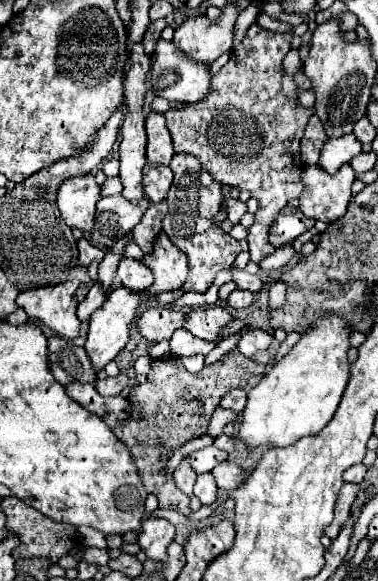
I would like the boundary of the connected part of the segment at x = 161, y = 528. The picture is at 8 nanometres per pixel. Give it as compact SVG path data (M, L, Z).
M147 518L143 520L137 544L147 554L147 558L155 562L165 562L167 546L173 542L173 536L175 536L175 526L171 522L163 518Z

